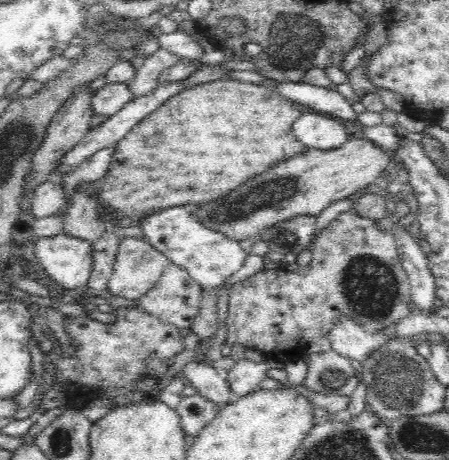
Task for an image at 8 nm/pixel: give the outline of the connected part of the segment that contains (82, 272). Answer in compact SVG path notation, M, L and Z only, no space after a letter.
M64 233L35 239L38 261L66 289L87 287L93 266L92 252L92 241Z

